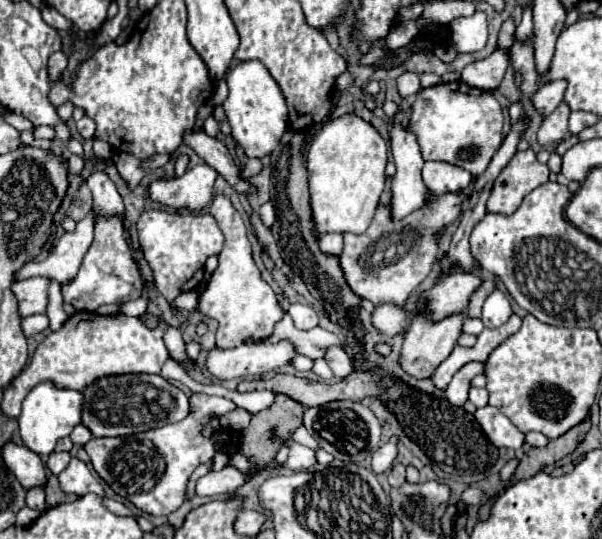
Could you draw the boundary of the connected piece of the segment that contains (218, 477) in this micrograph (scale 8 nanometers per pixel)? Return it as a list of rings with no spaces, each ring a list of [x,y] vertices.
[[[227,465],[221,471],[211,471],[203,477],[199,477],[197,485],[195,485],[195,493],[199,497],[213,497],[219,493],[237,491],[241,485],[245,485],[245,475],[239,469],[235,469],[233,465]]]

